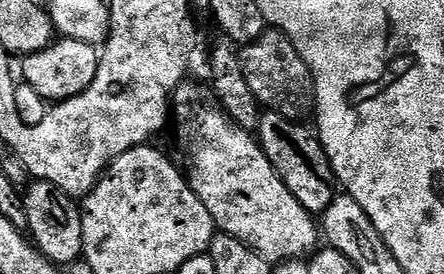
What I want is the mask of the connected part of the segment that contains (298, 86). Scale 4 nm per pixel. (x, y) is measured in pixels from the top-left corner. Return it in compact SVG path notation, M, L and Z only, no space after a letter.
M266 30L258 39L243 45L240 61L246 83L254 90L261 109L282 114L288 120L304 122L316 110L316 83L302 54L279 30Z

